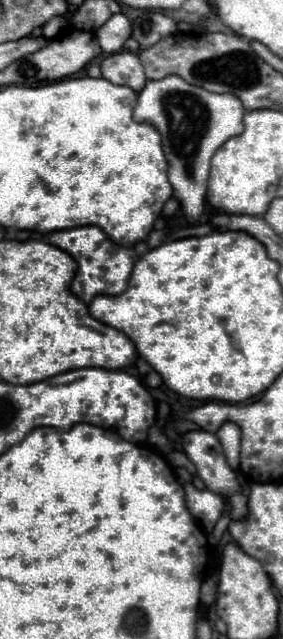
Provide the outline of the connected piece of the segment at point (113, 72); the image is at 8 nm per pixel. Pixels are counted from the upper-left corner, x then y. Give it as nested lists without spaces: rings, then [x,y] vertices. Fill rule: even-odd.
[[[131,51],[107,55],[101,61],[101,73],[107,81],[111,81],[115,85],[127,85],[127,87],[135,89],[137,93],[147,83],[145,73],[143,73],[143,65],[141,65],[137,53],[131,53]]]

